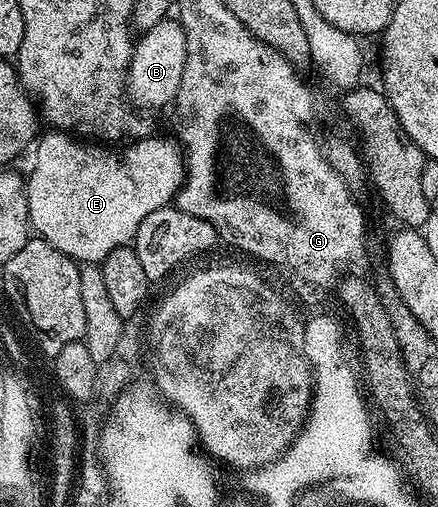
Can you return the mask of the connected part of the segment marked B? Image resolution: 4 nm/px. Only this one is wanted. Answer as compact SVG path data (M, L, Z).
M167 16L160 24L152 24L152 28L141 31L134 43L132 60L126 73L129 101L146 112L150 112L153 106L169 107L178 94L180 80L184 76L185 59L186 37L181 22Z

